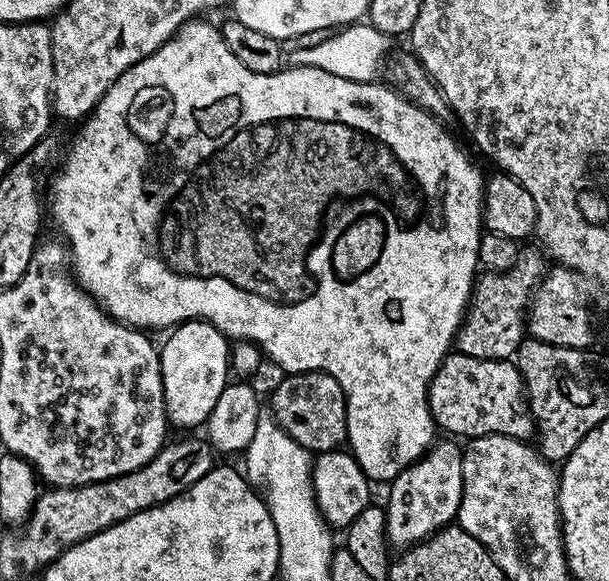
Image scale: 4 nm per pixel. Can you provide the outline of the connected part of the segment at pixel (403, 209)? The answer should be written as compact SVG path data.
M191 20L185 22L173 38L167 40L156 52L144 56L128 72L114 81L112 88L104 92L104 96L96 103L94 109L86 115L84 121L77 127L78 135L74 143L68 146L64 157L61 159L62 171L55 173L54 187L48 190L48 214L54 217L56 225L62 229L61 237L68 243L68 254L72 259L72 273L79 286L118 322L124 322L127 326L133 326L143 332L150 330L162 330L180 326L184 322L201 320L210 322L227 339L251 342L257 346L263 355L268 354L318 354L317 369L326 374L331 374L344 388L346 397L346 442L348 450L359 462L360 468L367 475L371 483L383 482L389 484L404 468L408 468L413 462L425 454L436 441L436 427L434 417L430 415L430 405L426 399L426 391L432 380L432 376L438 371L438 365L447 354L451 353L452 343L455 341L458 327L462 324L462 316L470 300L470 291L474 288L476 275L480 270L478 261L478 249L484 233L484 174L470 163L470 158L454 143L454 138L442 127L443 123L422 110L415 102L407 100L403 94L381 81L357 82L348 80L344 76L332 76L332 72L324 72L320 68L304 68L303 66L290 66L265 74L264 72L252 72L252 68L244 68L236 56L232 56L232 48L224 44L222 31L217 25L203 20Z

